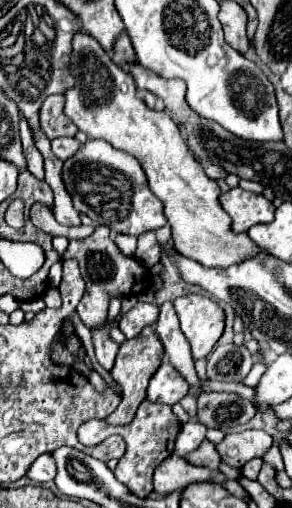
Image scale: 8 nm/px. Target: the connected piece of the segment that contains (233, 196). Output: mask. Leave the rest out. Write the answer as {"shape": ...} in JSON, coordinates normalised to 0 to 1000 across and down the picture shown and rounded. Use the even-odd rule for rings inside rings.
{"shape":[[[822,366],[753,382],[753,402],[795,429],[795,457],[842,457],[856,445],[938,433],[938,406],[897,382],[842,378]]]}

